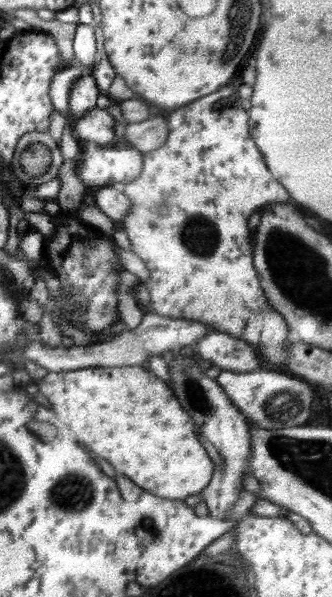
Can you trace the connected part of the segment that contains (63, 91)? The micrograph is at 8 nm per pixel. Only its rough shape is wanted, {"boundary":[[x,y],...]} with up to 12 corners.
{"boundary":[[76,66],[56,72],[49,95],[56,111],[69,115],[73,84],[91,68]]}

